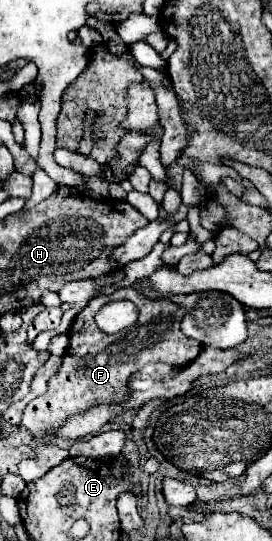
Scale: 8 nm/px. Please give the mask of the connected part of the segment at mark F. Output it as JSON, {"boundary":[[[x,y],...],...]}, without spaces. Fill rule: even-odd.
{"boundary":[[[121,288],[115,294],[103,294],[89,302],[89,306],[75,318],[69,330],[71,340],[69,348],[63,354],[61,368],[51,376],[47,392],[43,396],[37,396],[23,410],[21,424],[39,442],[33,448],[35,456],[19,462],[19,474],[25,482],[37,480],[41,474],[61,464],[69,456],[65,450],[59,450],[55,444],[49,444],[49,438],[53,438],[53,432],[57,432],[63,426],[63,422],[67,422],[71,416],[89,412],[95,406],[113,406],[129,398],[131,390],[127,386],[127,380],[133,372],[137,372],[137,368],[151,362],[167,362],[173,364],[175,368],[181,368],[199,356],[203,346],[189,340],[179,328],[183,316],[185,316],[183,306],[169,300],[149,300],[131,288]],[[121,298],[131,300],[139,308],[139,318],[135,326],[129,326],[109,336],[97,328],[93,316],[107,302]]]}

